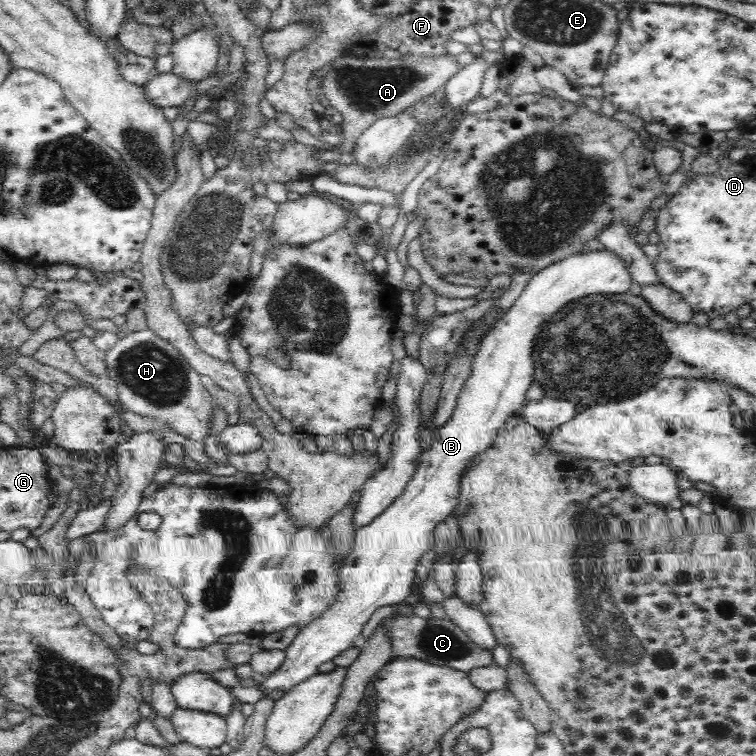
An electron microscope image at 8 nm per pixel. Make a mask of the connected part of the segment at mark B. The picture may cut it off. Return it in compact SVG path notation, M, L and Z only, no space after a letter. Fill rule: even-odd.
M606 247L567 256L531 276L502 320L480 341L450 418L435 430L430 446L419 454L415 473L404 492L374 520L355 530L352 551L340 568L336 602L323 610L322 617L298 632L285 649L286 660L282 666L258 683L261 698L274 701L270 694L287 694L316 674L320 664L352 645L376 608L404 603L411 592L415 567L432 548L432 530L458 505L459 478L466 472L470 460L491 445L507 418L518 413L527 401L524 394L533 383L533 346L541 324L572 300L586 295L626 293L630 286L632 275L624 259Z

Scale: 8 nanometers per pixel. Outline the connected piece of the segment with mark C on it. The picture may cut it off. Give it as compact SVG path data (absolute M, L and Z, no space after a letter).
M399 614L386 618L387 630L392 643L392 656L416 657L436 664L470 674L476 668L495 664L493 649L480 647L452 622L445 619L404 618Z

